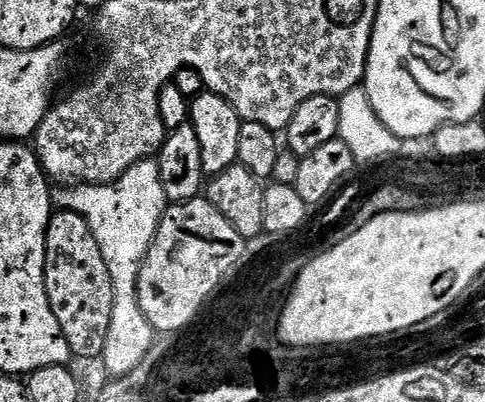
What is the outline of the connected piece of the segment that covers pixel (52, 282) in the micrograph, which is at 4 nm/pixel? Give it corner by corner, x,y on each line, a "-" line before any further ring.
58,210
53,213
46,231
46,249
44,250
44,286
48,290
48,302
52,306
52,314
56,314
56,322
60,322
60,330
64,330
64,338
68,338
68,346
75,357
82,360
97,361
104,350
104,342
108,334
108,326
112,326
112,274
108,274
108,266
104,263
104,254
100,254
100,242
96,242
88,222
80,218
80,214

